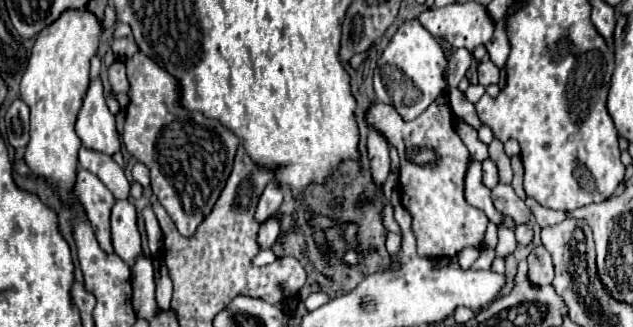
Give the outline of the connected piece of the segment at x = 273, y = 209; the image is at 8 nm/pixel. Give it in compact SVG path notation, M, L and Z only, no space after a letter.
M271 181L265 187L265 191L263 191L261 199L259 199L259 205L257 205L257 211L255 211L255 221L265 223L267 219L271 219L277 213L281 201L283 201L283 191L281 191L279 183Z

